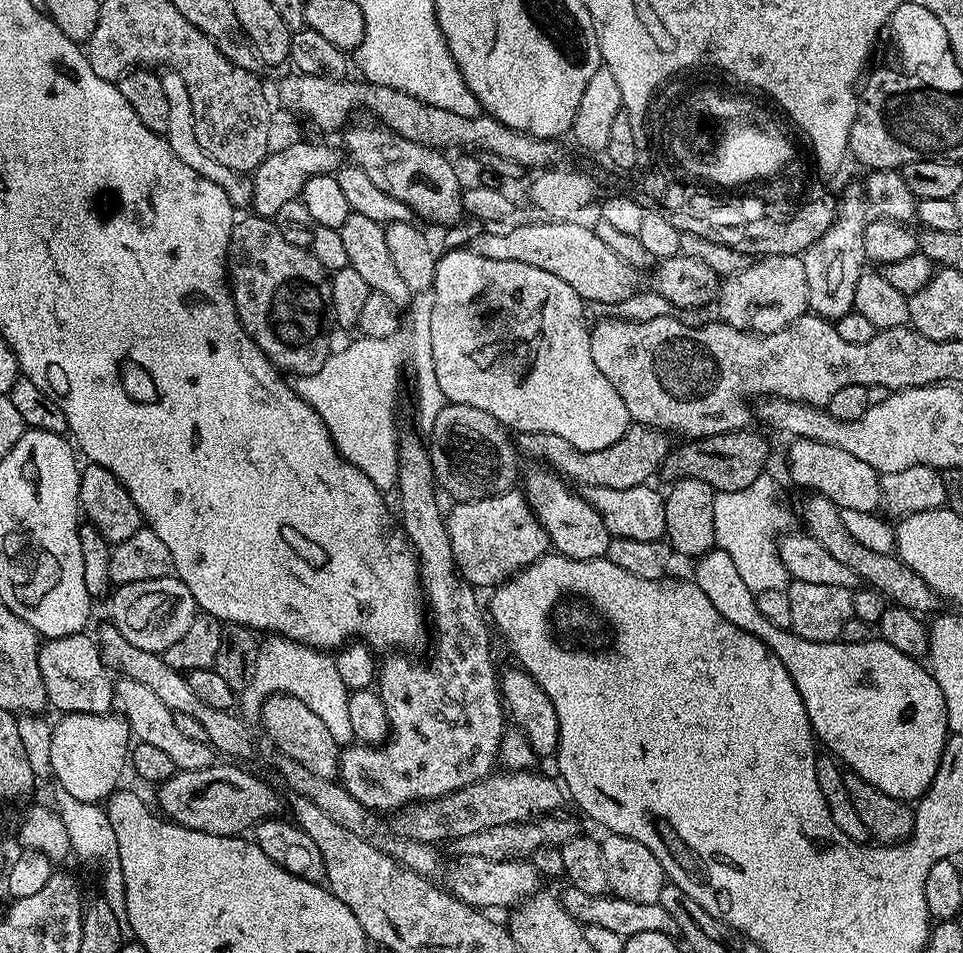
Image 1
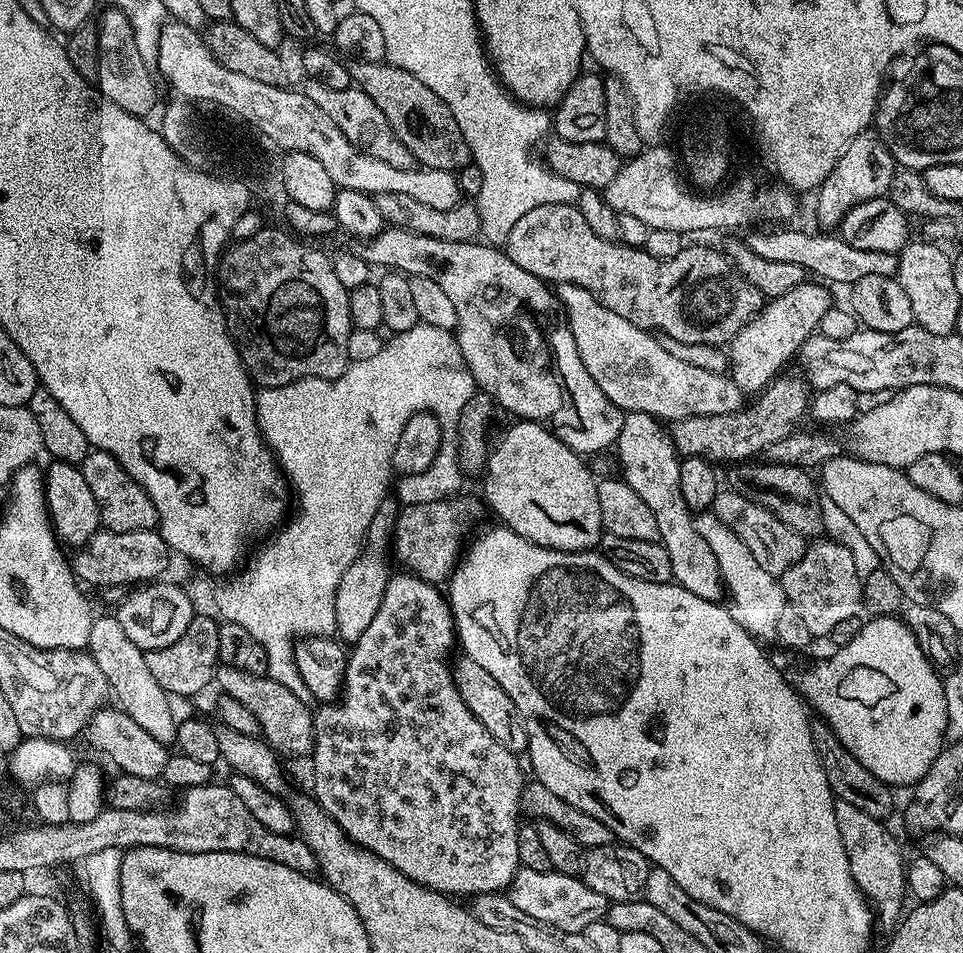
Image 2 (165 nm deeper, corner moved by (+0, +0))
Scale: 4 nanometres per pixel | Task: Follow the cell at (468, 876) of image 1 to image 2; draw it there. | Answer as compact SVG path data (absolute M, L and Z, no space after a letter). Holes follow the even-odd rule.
M520 868L513 876L506 895L509 900L538 922L544 922L559 930L583 933L590 922L598 922L605 919L610 901L598 890L590 890L590 886L584 883L578 876L567 876L561 872L539 872L529 868Z

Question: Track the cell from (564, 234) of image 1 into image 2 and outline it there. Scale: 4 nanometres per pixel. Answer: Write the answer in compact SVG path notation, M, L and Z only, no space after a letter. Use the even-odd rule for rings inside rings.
M547 204L530 210L530 214L523 216L514 230L510 230L502 250L514 266L522 266L522 270L534 274L539 280L556 286L573 284L582 290L590 290L606 310L614 310L614 314L626 318L626 322L634 322L634 326L649 330L658 328L659 333L684 343L727 345L751 320L757 319L766 303L763 293L736 271L723 251L686 246L674 254L674 258L659 260L643 248L598 238L576 204Z

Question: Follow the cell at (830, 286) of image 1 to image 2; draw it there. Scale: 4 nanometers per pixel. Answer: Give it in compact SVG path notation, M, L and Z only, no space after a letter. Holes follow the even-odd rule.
M865 130L842 150L842 158L830 170L830 174L820 183L818 194L818 218L815 223L824 230L839 229L842 218L854 206L858 206L867 200L873 200L879 196L887 196L894 174L898 171L898 165L893 156L888 153L888 148L880 141L879 135Z

